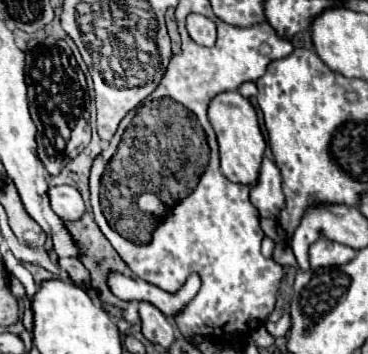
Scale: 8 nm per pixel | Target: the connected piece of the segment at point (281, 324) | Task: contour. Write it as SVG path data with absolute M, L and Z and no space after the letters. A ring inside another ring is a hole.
M284 314L276 324L272 324L272 322L266 322L266 330L268 330L268 334L272 334L274 338L280 338L280 336L284 336L286 332L288 332L288 328L290 328L290 316L288 314Z

